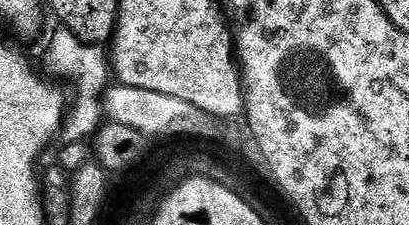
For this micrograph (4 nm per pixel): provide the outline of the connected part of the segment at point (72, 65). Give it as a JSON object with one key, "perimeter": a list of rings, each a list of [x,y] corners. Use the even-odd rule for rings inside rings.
{"perimeter":[[[56,23],[53,28],[47,42],[44,73],[55,80],[60,80],[59,78],[77,80],[78,98],[88,100],[87,104],[79,105],[75,112],[70,111],[62,120],[62,127],[58,129],[58,141],[61,140],[65,145],[71,146],[83,141],[87,135],[90,137],[102,125],[103,108],[98,100],[110,85],[111,62],[102,45],[82,43],[80,38],[64,24]]]}

